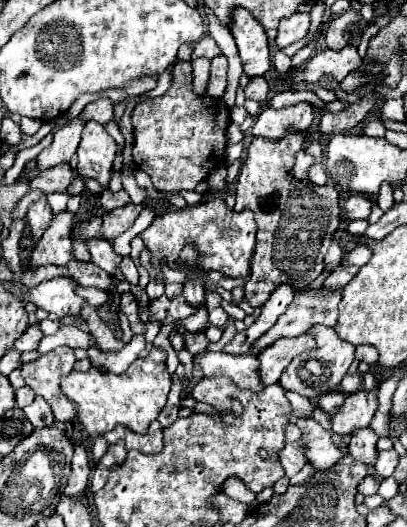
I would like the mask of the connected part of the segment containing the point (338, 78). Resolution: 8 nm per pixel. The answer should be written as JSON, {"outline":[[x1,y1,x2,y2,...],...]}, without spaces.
{"outline":[[345,46,343,50,321,50,317,52,305,66,305,80,309,84,317,84,323,74,325,76,335,76,335,82,343,82,343,78,365,66,367,62,359,56,355,46]]}

